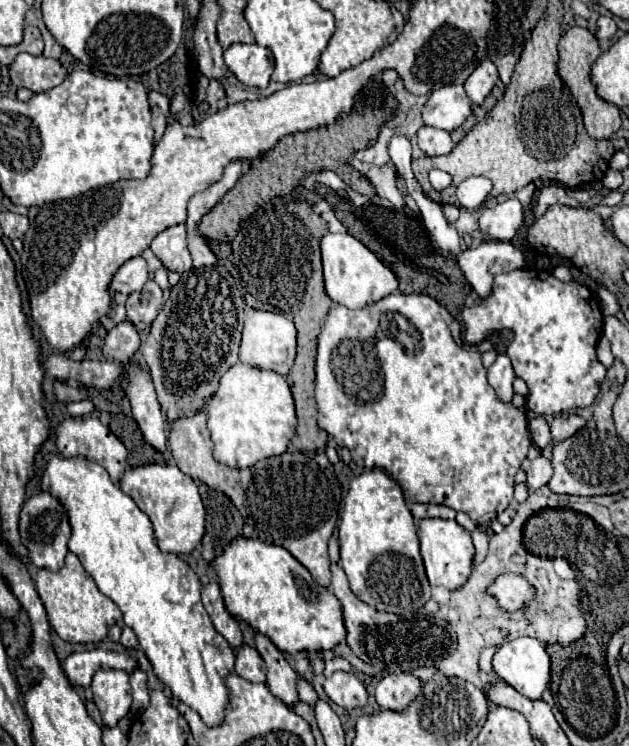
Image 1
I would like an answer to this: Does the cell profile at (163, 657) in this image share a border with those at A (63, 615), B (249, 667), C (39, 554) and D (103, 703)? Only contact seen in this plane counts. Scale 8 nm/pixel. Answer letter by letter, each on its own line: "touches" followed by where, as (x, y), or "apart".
A: touches (96, 584)
B: touches (234, 660)
C: touches (64, 513)
D: apart

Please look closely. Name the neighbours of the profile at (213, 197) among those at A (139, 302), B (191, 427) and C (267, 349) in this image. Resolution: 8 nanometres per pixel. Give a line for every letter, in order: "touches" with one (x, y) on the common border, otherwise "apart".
A: touches (156, 316)
B: touches (186, 415)
C: touches (238, 348)

